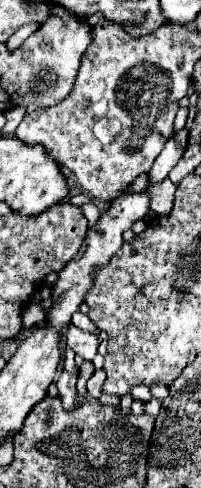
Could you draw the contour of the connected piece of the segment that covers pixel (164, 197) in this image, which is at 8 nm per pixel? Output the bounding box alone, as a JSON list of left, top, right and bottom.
[146,178,176,214]

